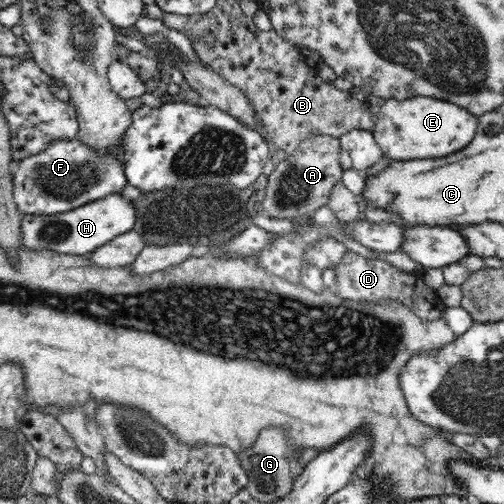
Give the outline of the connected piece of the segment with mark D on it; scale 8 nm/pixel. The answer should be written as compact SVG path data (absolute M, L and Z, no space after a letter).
M347 251L346 256L333 268L336 273L333 290L344 299L356 302L377 302L378 304L384 300L395 300L401 302L422 320L430 322L442 315L444 306L438 299L437 291L424 284L422 270L405 272L385 260L366 259L352 251Z

